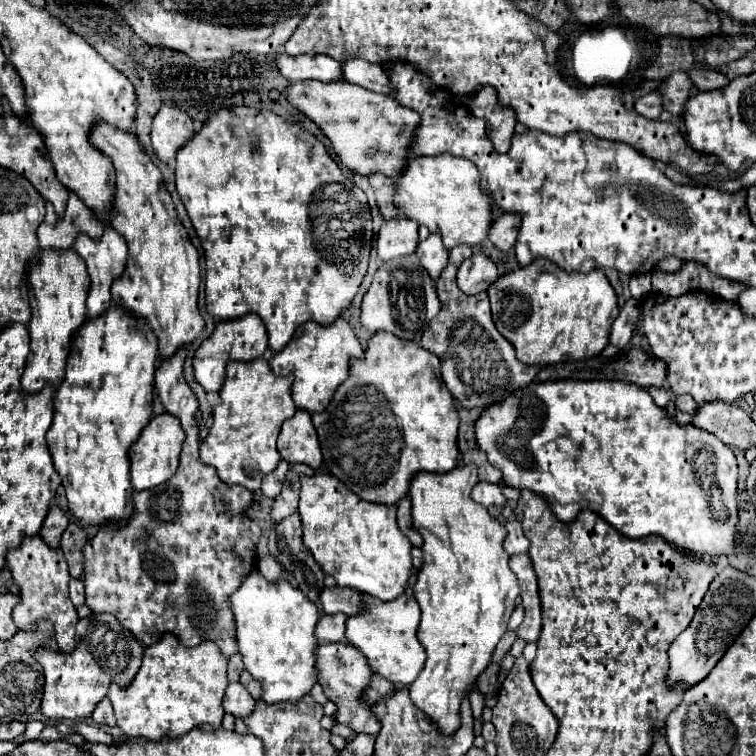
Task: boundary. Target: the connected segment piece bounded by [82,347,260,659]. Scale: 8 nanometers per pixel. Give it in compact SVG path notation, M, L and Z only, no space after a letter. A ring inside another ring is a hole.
M182 347L178 353L174 353L174 357L166 357L166 361L158 361L156 365L156 391L162 399L162 405L166 407L168 413L172 413L174 417L180 419L184 431L186 431L186 441L184 441L184 447L182 447L182 453L180 453L180 465L178 465L178 471L176 475L158 485L158 487L152 487L152 489L146 489L146 491L134 491L134 513L132 517L124 523L124 525L118 525L118 523L106 523L98 529L96 537L92 537L86 545L84 545L84 585L86 585L86 605L90 607L92 613L112 613L118 617L118 621L130 629L134 633L134 637L142 643L142 645L152 645L154 641L158 641L162 637L162 633L170 631L174 635L178 635L180 643L182 645L188 645L188 647L194 647L198 645L200 641L208 639L208 641L214 641L218 645L218 649L222 651L224 657L232 657L236 653L236 629L234 629L234 615L228 607L228 597L240 587L240 583L246 579L246 575L256 567L256 543L258 543L258 537L260 537L260 527L252 525L252 521L246 517L246 507L252 503L252 497L254 493L250 493L248 489L242 489L242 487L228 487L226 483L222 483L216 475L216 469L202 463L198 459L198 427L196 427L196 421L194 421L194 413L198 409L198 401L192 393L192 389L188 387L188 383L184 381L184 375L182 375L182 365L184 365L184 359L186 359L186 347Z

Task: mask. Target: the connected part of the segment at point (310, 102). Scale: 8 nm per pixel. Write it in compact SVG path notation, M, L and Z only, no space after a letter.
M288 81L288 103L292 107L296 107L300 113L304 113L306 117L310 117L320 129L322 133L332 141L332 147L336 151L336 155L340 157L340 161L352 169L354 173L360 175L370 175L376 171L382 171L384 175L398 179L406 159L410 155L408 147L410 147L410 137L414 133L414 127L420 121L420 115L404 105L400 105L394 97L390 95L382 95L382 93L374 93L368 89L362 89L360 85L352 85L348 81L332 81L332 83L324 83L324 81Z

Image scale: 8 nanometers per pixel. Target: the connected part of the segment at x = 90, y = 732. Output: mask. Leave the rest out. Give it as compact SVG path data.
M76 723L74 725L74 731L78 733L78 735L82 735L86 741L90 741L90 743L110 743L110 735L104 731L104 729L100 729L100 727L96 727L96 725L90 725L90 723Z

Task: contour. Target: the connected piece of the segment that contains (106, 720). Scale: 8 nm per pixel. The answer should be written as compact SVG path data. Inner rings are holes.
M104 699L104 701L98 703L98 707L96 707L94 713L92 713L92 723L96 723L96 725L110 725L110 727L116 725L110 699Z

